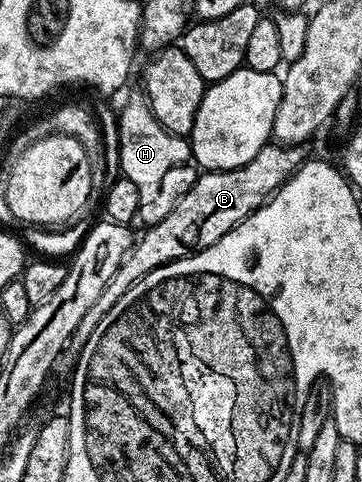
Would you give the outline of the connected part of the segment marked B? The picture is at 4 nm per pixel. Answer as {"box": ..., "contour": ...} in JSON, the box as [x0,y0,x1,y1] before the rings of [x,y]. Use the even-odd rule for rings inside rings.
{"box":[66,144,303,360],"contour":[[[268,144],[261,148],[261,152],[257,152],[257,156],[253,156],[249,164],[232,170],[209,170],[200,173],[193,188],[189,188],[189,192],[185,192],[185,196],[177,200],[173,212],[169,212],[165,220],[147,226],[144,234],[140,238],[138,235],[137,241],[123,255],[117,272],[113,274],[113,280],[105,284],[105,292],[101,292],[101,296],[97,296],[97,301],[93,303],[93,308],[89,308],[85,316],[81,316],[81,324],[77,324],[73,336],[67,342],[66,357],[71,357],[71,360],[78,359],[89,336],[93,336],[93,328],[97,328],[99,321],[105,317],[105,312],[109,312],[109,308],[113,308],[113,304],[117,304],[117,300],[121,300],[121,296],[125,296],[125,292],[133,288],[133,284],[137,284],[146,274],[167,262],[188,258],[190,254],[217,244],[221,236],[225,236],[258,206],[270,200],[303,165],[303,150],[302,145]]]}

